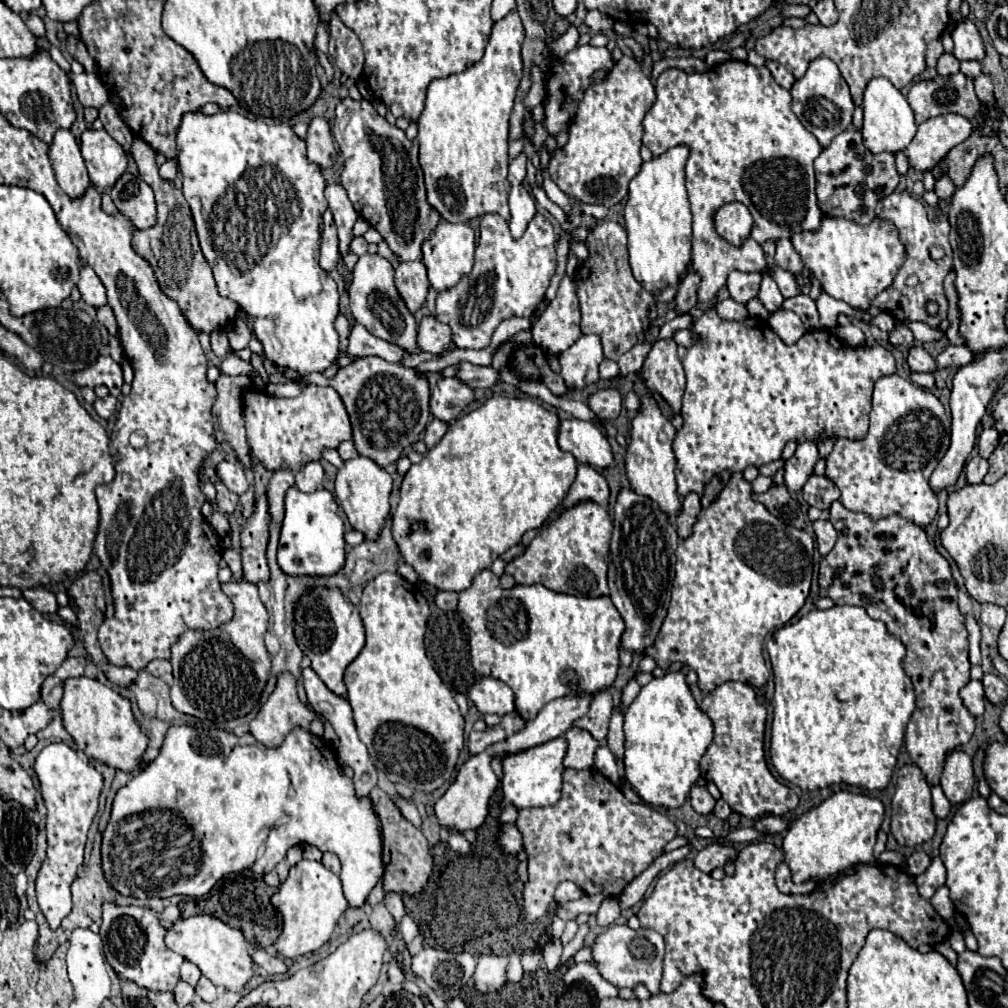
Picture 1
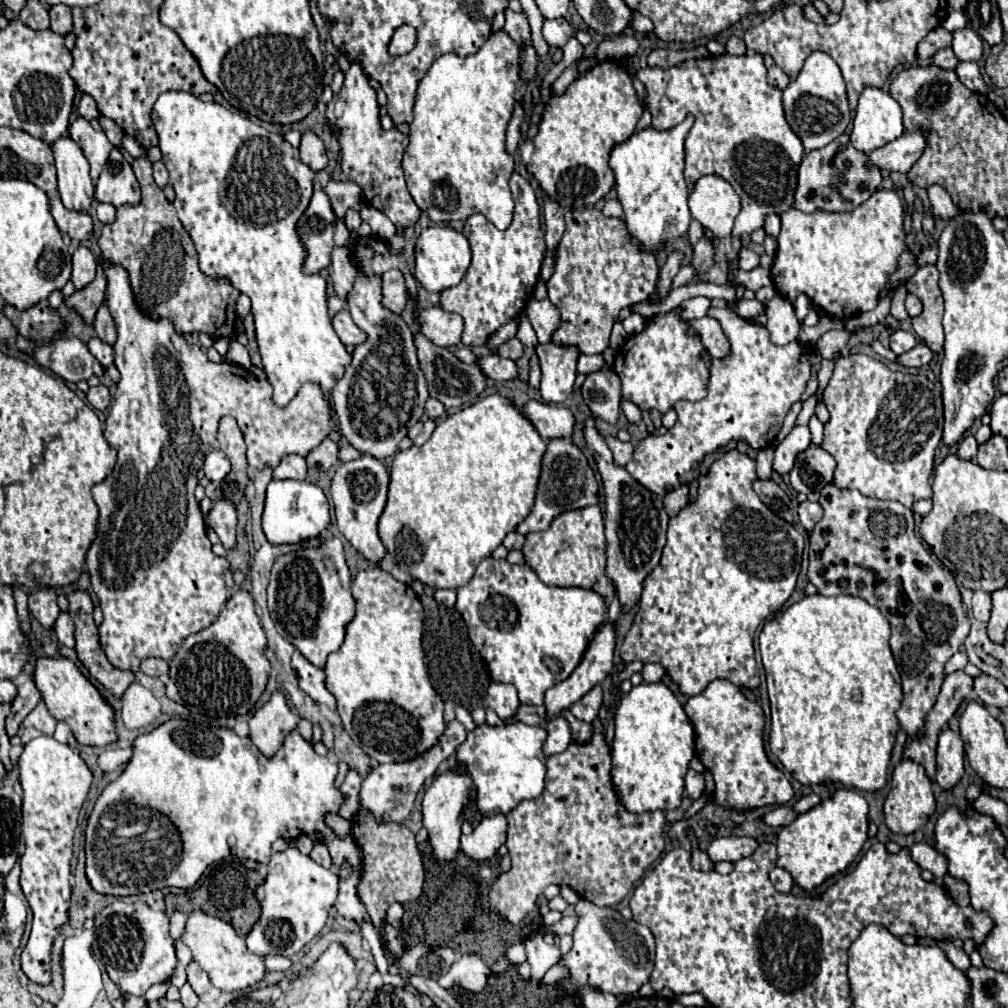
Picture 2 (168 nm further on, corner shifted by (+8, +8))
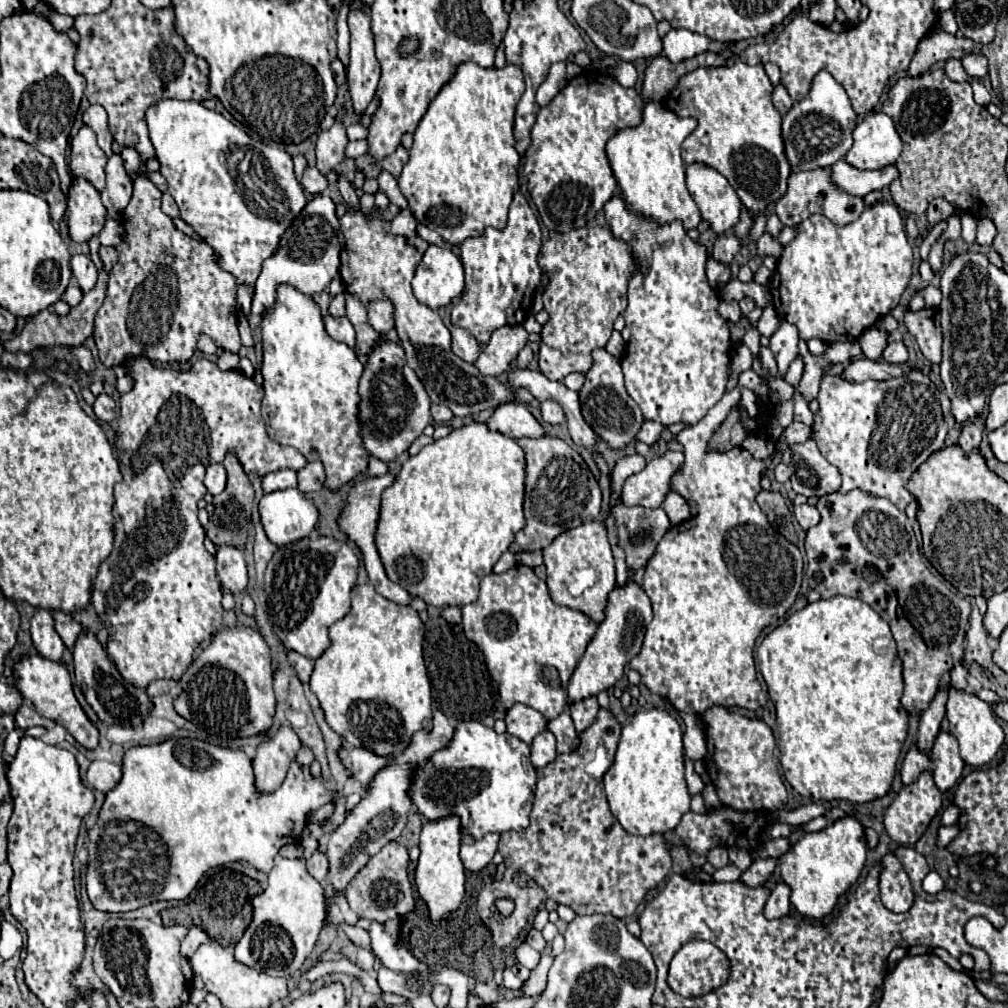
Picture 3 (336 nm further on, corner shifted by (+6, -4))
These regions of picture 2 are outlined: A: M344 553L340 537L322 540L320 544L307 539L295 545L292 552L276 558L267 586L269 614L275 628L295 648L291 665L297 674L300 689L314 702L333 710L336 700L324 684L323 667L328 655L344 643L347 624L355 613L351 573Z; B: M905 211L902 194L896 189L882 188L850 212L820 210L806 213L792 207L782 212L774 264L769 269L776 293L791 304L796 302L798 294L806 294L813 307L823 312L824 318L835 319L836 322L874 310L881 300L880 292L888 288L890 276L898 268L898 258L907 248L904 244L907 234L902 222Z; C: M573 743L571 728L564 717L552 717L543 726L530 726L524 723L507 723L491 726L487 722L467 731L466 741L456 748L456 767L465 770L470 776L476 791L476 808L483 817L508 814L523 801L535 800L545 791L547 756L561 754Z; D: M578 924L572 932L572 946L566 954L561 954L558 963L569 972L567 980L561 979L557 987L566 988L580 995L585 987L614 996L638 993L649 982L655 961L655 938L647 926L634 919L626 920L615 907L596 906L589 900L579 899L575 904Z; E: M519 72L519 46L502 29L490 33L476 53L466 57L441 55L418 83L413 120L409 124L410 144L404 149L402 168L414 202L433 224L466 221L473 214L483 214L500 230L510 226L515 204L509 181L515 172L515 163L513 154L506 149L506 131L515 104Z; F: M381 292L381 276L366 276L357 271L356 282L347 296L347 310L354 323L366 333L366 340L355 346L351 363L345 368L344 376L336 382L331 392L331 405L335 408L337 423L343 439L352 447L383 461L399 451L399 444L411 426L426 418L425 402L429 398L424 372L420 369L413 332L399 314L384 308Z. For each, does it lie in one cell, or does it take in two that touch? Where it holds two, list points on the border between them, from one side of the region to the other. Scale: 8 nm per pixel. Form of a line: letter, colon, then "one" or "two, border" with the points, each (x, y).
A: two, border (295, 650), (297, 649), (306, 658), (322, 668)
B: one
C: two, border (543, 726), (546, 735), (543, 740), (542, 750), (546, 756)
D: one
E: one
F: one

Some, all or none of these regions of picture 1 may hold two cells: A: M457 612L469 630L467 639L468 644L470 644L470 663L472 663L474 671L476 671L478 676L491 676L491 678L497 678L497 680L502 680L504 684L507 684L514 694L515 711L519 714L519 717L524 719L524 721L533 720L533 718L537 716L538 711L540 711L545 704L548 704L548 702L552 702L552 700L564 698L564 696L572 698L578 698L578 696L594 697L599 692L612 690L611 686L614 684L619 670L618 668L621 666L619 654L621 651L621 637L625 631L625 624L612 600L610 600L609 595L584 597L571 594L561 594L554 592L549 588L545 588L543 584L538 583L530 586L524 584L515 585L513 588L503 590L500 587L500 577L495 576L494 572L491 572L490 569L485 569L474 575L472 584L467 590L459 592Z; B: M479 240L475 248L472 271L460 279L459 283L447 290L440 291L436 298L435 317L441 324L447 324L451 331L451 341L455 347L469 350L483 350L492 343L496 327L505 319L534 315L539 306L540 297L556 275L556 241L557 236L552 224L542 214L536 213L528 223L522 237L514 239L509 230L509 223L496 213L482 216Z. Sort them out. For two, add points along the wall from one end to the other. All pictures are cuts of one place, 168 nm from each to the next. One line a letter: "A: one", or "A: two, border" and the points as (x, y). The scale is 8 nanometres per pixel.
A: one
B: one

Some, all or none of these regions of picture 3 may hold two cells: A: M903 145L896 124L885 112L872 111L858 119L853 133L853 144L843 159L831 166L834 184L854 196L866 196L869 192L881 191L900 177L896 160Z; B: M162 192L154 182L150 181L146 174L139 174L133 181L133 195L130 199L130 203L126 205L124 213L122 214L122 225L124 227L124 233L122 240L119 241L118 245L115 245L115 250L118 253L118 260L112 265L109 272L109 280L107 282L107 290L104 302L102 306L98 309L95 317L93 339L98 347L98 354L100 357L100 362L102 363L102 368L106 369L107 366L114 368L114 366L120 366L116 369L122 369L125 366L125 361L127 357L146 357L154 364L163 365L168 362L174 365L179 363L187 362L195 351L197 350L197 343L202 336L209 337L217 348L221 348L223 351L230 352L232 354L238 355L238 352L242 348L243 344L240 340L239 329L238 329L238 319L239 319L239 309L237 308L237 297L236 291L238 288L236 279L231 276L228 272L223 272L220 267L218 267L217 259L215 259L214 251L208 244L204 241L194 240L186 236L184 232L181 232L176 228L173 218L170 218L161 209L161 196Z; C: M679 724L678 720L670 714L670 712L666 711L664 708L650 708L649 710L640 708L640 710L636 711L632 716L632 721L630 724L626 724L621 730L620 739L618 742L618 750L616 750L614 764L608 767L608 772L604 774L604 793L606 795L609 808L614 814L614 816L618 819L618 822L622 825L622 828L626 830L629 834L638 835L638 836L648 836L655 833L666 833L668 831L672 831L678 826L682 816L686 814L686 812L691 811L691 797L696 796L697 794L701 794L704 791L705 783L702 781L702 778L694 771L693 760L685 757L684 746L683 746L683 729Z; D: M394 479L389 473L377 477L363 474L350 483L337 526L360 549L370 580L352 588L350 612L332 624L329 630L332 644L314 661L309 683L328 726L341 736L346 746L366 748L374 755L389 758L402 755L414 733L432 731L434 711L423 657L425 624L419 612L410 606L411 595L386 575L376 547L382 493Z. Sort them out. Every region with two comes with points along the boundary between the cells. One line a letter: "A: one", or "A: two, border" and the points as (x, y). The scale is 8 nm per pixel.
A: two, border (842, 159), (861, 169), (875, 169), (889, 163), (894, 164)
B: one
C: two, border (685, 757), (684, 778), (687, 792), (691, 796)
D: two, border (369, 580), (369, 583), (385, 597), (398, 603), (409, 605)

